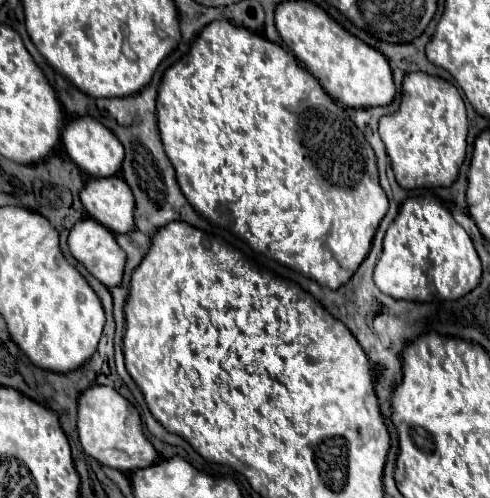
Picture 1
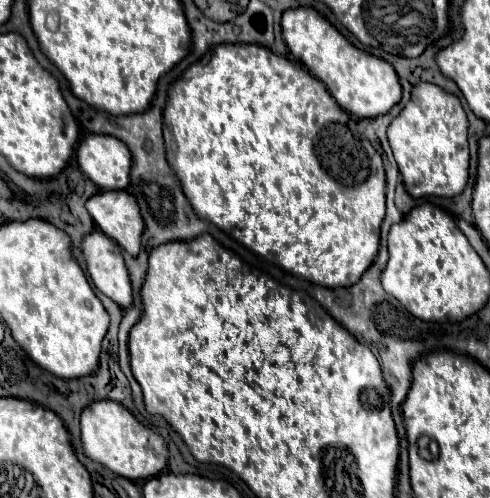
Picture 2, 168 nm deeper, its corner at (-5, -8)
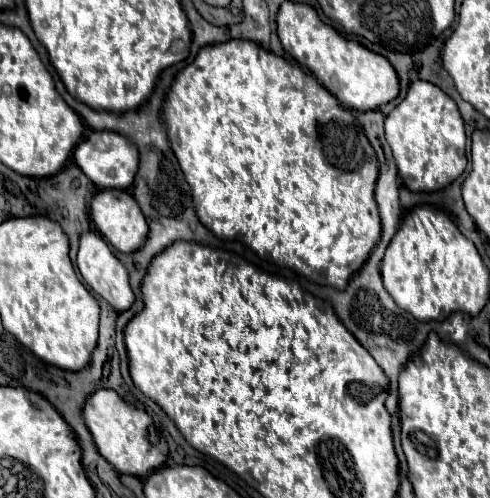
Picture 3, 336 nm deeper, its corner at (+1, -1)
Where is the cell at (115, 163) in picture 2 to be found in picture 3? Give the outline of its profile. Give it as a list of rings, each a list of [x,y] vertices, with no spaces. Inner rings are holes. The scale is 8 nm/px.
[[[94,131],[74,149],[76,165],[86,173],[86,177],[100,189],[128,189],[134,181],[134,173],[138,169],[138,151],[134,145],[114,133],[114,131]]]

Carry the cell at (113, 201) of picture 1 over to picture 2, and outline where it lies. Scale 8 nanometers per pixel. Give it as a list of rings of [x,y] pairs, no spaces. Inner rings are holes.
[[[124,190],[98,192],[86,202],[86,210],[94,218],[96,226],[122,246],[128,254],[140,252],[140,238],[144,232],[144,220],[136,200]]]

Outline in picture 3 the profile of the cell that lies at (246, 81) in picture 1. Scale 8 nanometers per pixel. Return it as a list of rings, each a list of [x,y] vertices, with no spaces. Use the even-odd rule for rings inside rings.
[[[230,39],[226,43],[216,43],[202,47],[198,57],[184,67],[166,97],[164,109],[162,109],[162,121],[168,129],[168,139],[172,145],[172,151],[184,171],[184,177],[192,191],[192,201],[198,213],[198,219],[220,239],[240,239],[248,247],[252,247],[258,255],[268,255],[276,265],[292,267],[306,279],[322,285],[332,285],[336,289],[344,289],[350,275],[354,275],[374,249],[380,237],[380,215],[374,201],[374,189],[376,189],[376,177],[378,177],[378,159],[372,149],[372,145],[366,141],[364,133],[358,133],[354,129],[354,117],[348,109],[344,109],[334,95],[330,95],[310,73],[306,73],[298,63],[290,63],[280,55],[274,55],[260,45],[246,41],[246,39]],[[312,125],[314,133],[318,133],[316,143],[310,141]]]

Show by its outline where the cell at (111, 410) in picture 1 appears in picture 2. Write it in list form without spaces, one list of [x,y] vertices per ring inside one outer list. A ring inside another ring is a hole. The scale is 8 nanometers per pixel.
[[[98,400],[84,408],[80,416],[84,454],[118,476],[128,480],[146,480],[158,476],[168,462],[168,444],[152,428],[140,424],[120,402]]]

